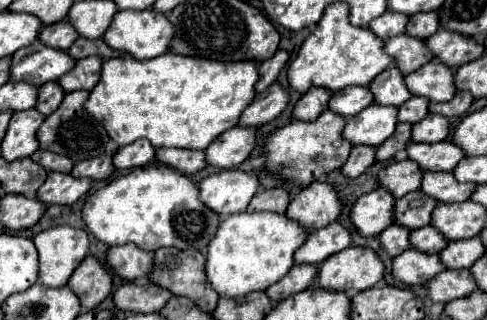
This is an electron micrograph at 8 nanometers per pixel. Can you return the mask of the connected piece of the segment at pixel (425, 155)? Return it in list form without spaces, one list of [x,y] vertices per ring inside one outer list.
[[[442,140],[436,144],[408,144],[406,148],[408,160],[416,162],[424,172],[450,172],[462,158],[464,152],[456,148],[450,140]]]

